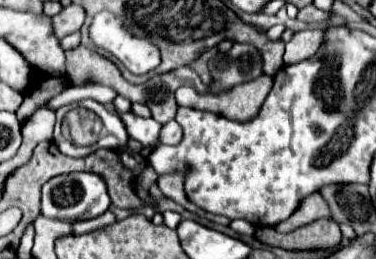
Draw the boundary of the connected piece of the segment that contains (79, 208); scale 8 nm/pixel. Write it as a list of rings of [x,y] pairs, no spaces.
[[[72,172],[48,180],[42,188],[42,214],[56,220],[90,220],[104,214],[110,206],[110,196],[106,184],[98,174],[90,172]]]

